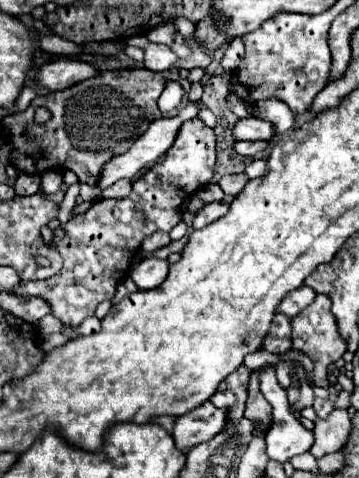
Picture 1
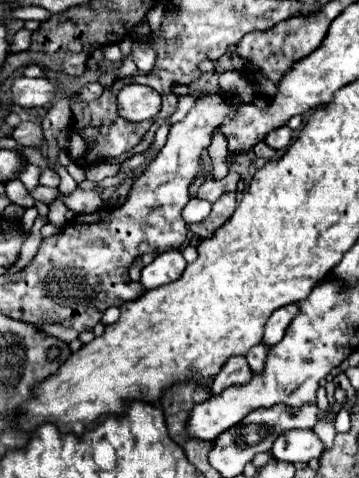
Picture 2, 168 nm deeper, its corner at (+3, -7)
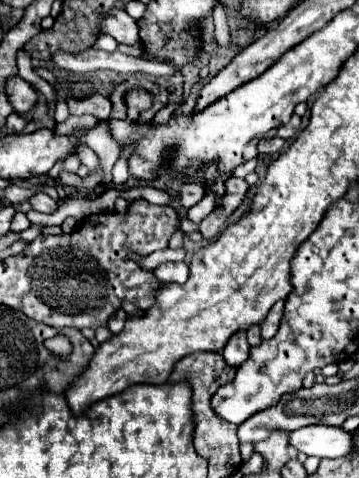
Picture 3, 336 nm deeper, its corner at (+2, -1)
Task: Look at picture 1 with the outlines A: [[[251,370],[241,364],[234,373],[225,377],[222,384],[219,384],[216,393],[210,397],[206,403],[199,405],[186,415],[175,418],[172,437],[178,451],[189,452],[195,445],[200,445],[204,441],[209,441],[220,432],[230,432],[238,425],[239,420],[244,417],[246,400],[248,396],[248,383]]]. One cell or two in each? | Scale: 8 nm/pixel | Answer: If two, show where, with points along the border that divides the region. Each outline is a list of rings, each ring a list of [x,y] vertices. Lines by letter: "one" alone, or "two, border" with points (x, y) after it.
A: two, border (207, 400), (215, 407), (218, 407), (225, 416), (222, 431)

